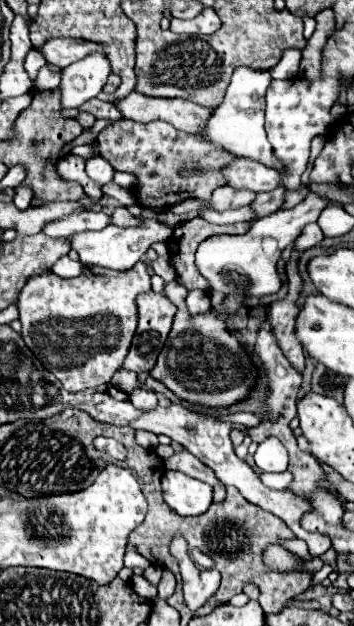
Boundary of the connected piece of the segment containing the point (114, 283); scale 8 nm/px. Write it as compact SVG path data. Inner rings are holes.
M144 262L126 272L86 266L78 278L70 280L54 272L32 276L18 298L22 338L66 390L78 392L106 386L122 366L132 344L138 322L136 296L148 290L150 276Z

